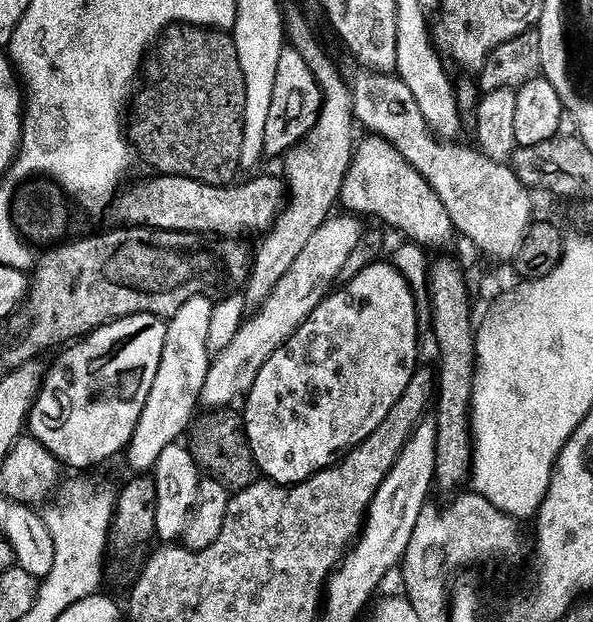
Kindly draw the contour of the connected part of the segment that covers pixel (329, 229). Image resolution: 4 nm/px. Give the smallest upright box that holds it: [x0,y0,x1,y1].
[201,215,363,409]

